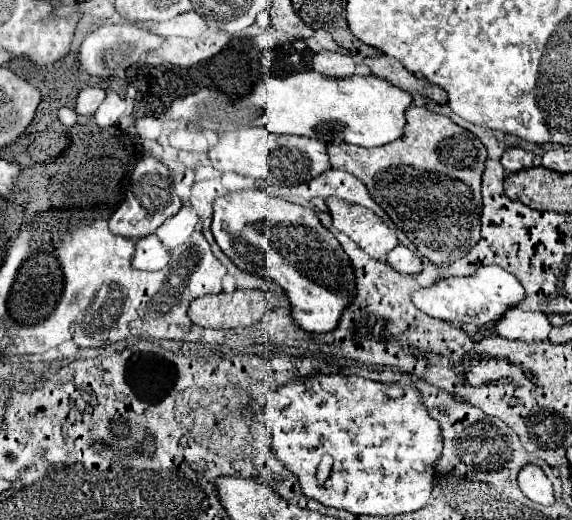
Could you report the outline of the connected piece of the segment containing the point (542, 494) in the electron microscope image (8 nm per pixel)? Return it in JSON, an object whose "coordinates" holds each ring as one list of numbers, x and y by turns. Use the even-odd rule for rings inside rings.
{"coordinates":[[528,464,526,468,522,468,520,476,518,476,520,488,522,492,540,504,552,504,554,502,554,492,552,492,552,482,546,478,546,474,542,472,540,466,536,464]]}

